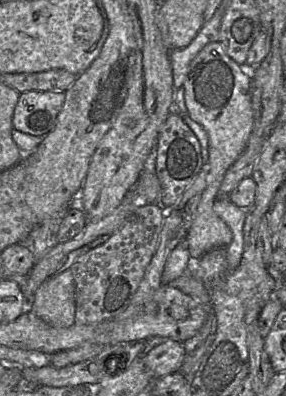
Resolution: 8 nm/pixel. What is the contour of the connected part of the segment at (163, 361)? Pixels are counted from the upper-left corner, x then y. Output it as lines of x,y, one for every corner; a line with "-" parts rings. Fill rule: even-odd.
166,339
163,343
148,350
143,361
154,378
178,372
185,358
183,343
174,339

